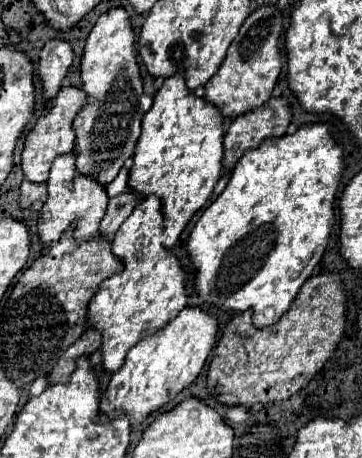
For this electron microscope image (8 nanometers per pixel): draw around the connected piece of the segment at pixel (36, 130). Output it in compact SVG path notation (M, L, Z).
M65 86L65 88L59 90L57 98L53 100L53 108L35 122L33 130L25 138L25 150L23 150L23 160L21 160L21 170L23 170L25 180L29 180L29 182L47 182L49 166L53 164L53 160L57 156L69 154L73 150L75 132L73 132L71 124L73 124L75 112L79 112L83 104L85 104L83 90L73 88L73 86Z

